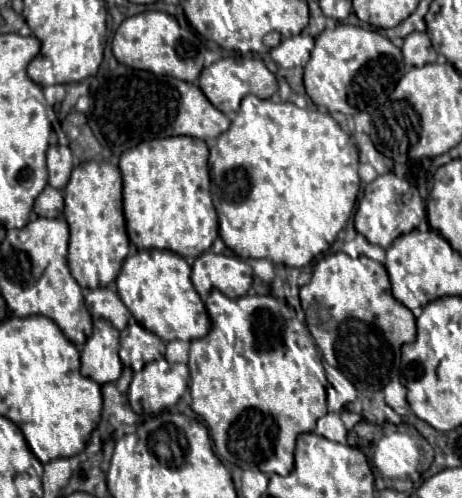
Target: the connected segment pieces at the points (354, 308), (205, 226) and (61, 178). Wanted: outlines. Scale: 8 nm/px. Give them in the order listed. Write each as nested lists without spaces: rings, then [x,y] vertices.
[[[345,252],[323,256],[315,266],[309,284],[301,286],[301,306],[305,310],[307,328],[325,362],[341,370],[359,392],[383,390],[391,382],[391,376],[399,370],[401,346],[405,342],[415,342],[415,316],[391,296],[391,284],[385,266],[365,256],[351,258]]]
[[[191,136],[147,140],[121,154],[119,170],[123,174],[123,211],[127,234],[129,234],[129,240],[139,250],[157,248],[157,250],[171,250],[183,258],[197,258],[199,254],[211,248],[211,244],[219,236],[219,222],[211,202],[207,156],[209,156],[207,144]]]
[[[49,146],[47,150],[49,184],[57,190],[65,188],[73,170],[73,154],[67,146]]]

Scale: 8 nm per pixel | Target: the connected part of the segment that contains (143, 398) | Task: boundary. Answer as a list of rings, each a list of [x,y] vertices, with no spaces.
[[[159,358],[135,374],[129,388],[129,402],[137,414],[157,414],[175,406],[189,384],[187,364],[169,364]]]

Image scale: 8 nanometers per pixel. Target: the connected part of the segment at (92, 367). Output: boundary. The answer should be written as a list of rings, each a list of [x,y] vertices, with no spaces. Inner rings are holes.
[[[107,320],[93,322],[93,334],[81,350],[81,374],[97,384],[115,382],[121,376],[119,332]]]

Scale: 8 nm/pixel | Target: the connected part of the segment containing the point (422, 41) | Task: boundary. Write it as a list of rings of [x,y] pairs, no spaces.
[[[411,32],[405,38],[405,44],[401,50],[403,50],[405,64],[411,64],[411,66],[423,66],[437,60],[437,52],[433,50],[431,40],[425,32]]]

